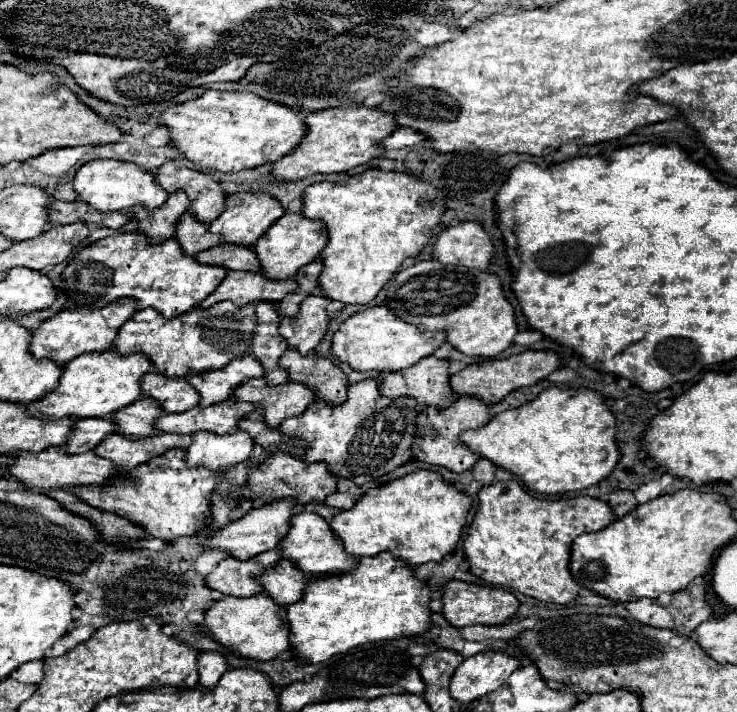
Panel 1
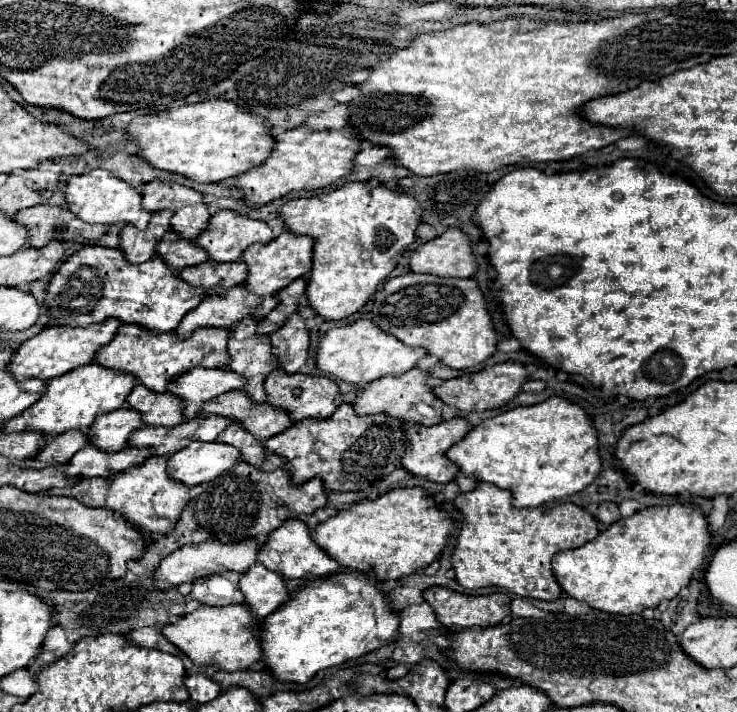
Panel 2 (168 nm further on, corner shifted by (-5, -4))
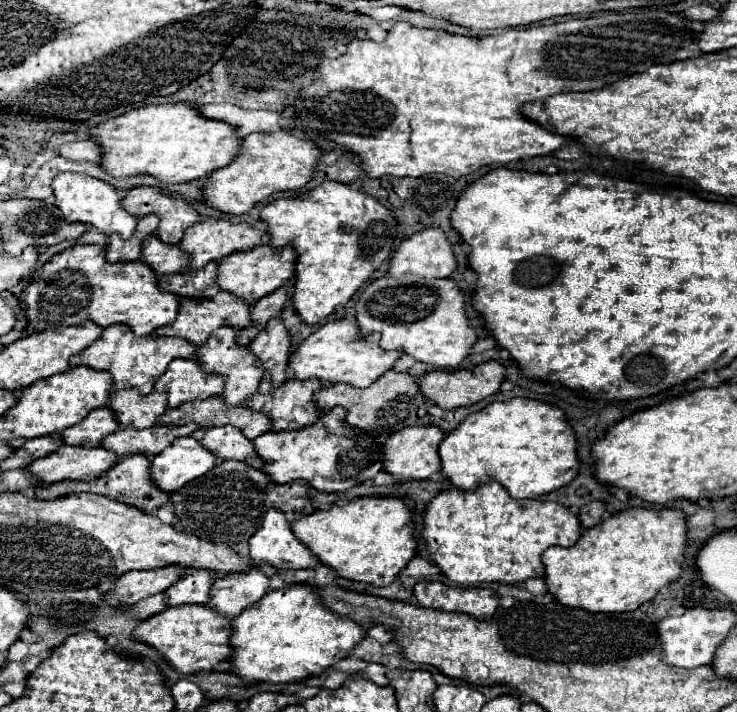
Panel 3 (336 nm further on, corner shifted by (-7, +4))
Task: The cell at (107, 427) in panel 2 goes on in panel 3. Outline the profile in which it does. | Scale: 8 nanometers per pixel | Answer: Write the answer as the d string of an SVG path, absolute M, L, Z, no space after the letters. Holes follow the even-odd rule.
M103 406L103 408L91 410L79 424L63 430L61 436L63 436L65 444L97 448L97 446L101 446L103 438L117 432L119 428L121 428L121 424L117 422L115 412L107 406Z

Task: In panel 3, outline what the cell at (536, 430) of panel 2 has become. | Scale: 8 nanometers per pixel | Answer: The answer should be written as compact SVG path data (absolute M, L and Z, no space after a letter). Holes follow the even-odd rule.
M511 398L507 402L493 402L479 412L469 414L453 432L445 436L439 444L439 456L443 462L443 474L453 482L455 488L473 490L481 482L497 480L513 498L537 498L567 486L579 474L579 456L575 430L569 424L565 412L553 404L531 400L531 398Z

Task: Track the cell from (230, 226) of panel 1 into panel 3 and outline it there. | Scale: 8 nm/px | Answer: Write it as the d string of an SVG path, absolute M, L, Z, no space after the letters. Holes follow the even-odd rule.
M203 218L185 232L179 246L193 254L191 268L203 268L211 260L261 244L261 236L263 232L247 222L235 224L225 218Z

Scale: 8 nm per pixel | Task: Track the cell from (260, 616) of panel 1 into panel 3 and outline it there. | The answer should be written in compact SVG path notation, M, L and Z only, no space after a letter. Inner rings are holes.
M183 604L169 606L163 612L143 620L133 636L141 642L155 646L173 666L183 674L195 674L203 670L215 670L219 662L227 662L233 654L231 646L231 620L229 616L221 616L211 606L199 604Z

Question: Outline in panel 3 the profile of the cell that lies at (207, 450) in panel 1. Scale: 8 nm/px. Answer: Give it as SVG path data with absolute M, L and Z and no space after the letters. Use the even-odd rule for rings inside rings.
M193 436L175 438L173 444L151 460L151 478L165 492L177 492L187 482L207 474L217 464L217 456Z

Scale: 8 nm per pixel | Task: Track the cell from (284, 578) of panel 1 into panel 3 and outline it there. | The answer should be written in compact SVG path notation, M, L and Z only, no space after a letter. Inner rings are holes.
M249 566L243 572L231 572L215 582L207 606L235 618L247 606L259 602L269 592L269 576L261 566Z

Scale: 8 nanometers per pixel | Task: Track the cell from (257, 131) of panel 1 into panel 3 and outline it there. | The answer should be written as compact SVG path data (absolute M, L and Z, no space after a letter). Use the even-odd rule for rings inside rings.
M189 102L147 104L117 118L101 122L91 130L91 138L103 146L101 166L115 178L151 174L163 182L193 182L231 164L241 150L235 126L205 118Z

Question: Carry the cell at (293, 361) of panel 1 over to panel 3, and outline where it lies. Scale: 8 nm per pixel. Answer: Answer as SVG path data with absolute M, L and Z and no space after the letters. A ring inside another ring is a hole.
M265 374L263 380L261 380L261 384L259 384L257 394L251 396L251 400L247 400L245 404L251 410L267 414L273 420L273 428L271 430L301 430L303 426L315 424L321 418L321 414L323 414L323 410L317 408L315 400L313 400L313 396L315 396L317 390L321 390L321 382L315 380L315 378L309 378L309 380L291 378L285 384L281 384L279 388L273 388L271 376Z

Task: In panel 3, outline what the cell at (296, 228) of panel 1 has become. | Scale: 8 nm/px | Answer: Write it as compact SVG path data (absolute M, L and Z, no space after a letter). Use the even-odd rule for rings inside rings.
M259 244L255 248L225 256L219 264L217 284L223 290L227 290L239 298L247 298L247 302L253 304L259 298L285 286L295 276L295 260L297 260L297 252L291 244L287 244L283 248L273 248L271 244Z

